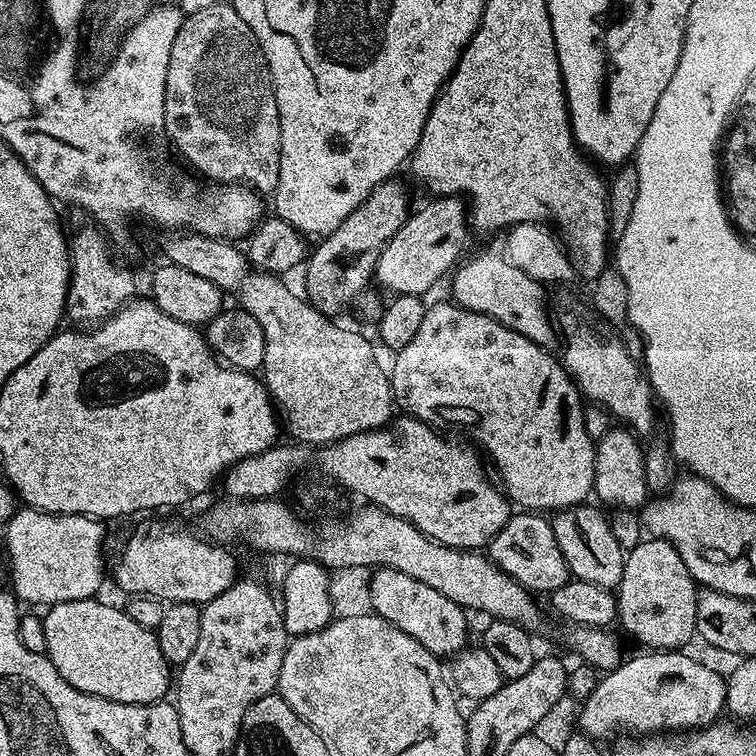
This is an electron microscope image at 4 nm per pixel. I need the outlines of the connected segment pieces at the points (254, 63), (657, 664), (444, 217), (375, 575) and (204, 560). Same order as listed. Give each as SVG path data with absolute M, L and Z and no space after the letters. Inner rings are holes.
M217 2L214 6L206 6L204 10L189 12L185 15L178 30L178 38L174 38L174 46L170 46L170 66L166 70L166 98L164 99L164 127L168 132L172 144L201 172L208 176L209 181L218 184L245 184L247 188L261 194L275 193L278 186L278 166L280 165L280 119L278 118L278 102L272 89L272 75L268 69L268 63L264 52L260 49L260 43L256 35L238 18L238 10L234 10L231 3Z
M644 650L641 656L625 659L612 669L603 673L600 681L592 688L592 693L584 700L580 708L579 731L597 742L604 742L608 732L621 728L624 734L676 734L681 730L699 730L717 723L721 719L720 711L725 711L728 702L728 685L723 675L719 676L708 664L687 656L684 650Z
M438 196L429 201L409 215L402 230L398 230L398 234L394 234L394 238L390 238L387 246L380 251L374 280L389 288L389 293L423 297L424 292L430 291L444 275L445 279L465 255L464 243L470 233L465 201L458 196Z
M380 566L373 571L369 588L371 611L381 616L387 624L398 626L402 634L410 634L410 638L426 646L426 650L441 658L452 658L465 651L469 643L469 613L446 598L446 594L434 590L434 586L426 586L426 582L418 582L418 578L402 574L402 570Z
M144 524L134 529L116 564L117 586L132 598L152 596L168 604L209 604L218 594L230 590L238 572L235 558L224 549L227 547L201 536L187 532L178 524Z

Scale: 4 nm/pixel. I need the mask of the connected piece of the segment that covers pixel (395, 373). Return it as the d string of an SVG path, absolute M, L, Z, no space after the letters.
M447 302L448 304L429 303L424 310L422 326L418 326L414 338L406 342L404 348L395 353L396 361L390 364L390 379L392 381L392 399L395 407L401 413L407 414L414 419L426 423L435 430L445 430L453 428L456 432L465 432L468 436L473 436L478 443L484 447L483 455L496 467L496 472L500 475L499 483L503 491L513 505L521 509L537 514L555 514L562 512L566 508L574 508L585 503L587 496L591 497L594 492L594 458L596 457L596 445L586 434L586 422L584 421L584 409L586 407L585 397L582 395L577 383L572 379L572 375L564 368L559 359L556 360L548 353L549 349L543 344L536 344L530 338L526 338L520 332L510 330L502 326L494 318L486 314L478 314L474 310L466 310L461 304Z

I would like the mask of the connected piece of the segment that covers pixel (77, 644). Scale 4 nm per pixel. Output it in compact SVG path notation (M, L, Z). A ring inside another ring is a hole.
M93 598L54 604L45 612L48 613L43 613L42 619L46 630L46 655L50 662L54 662L54 670L58 670L70 686L123 704L155 704L163 701L167 692L169 695L174 684L174 672L162 654L162 646L158 646L155 631L134 622L123 607L115 608L112 604L103 604L100 598Z

